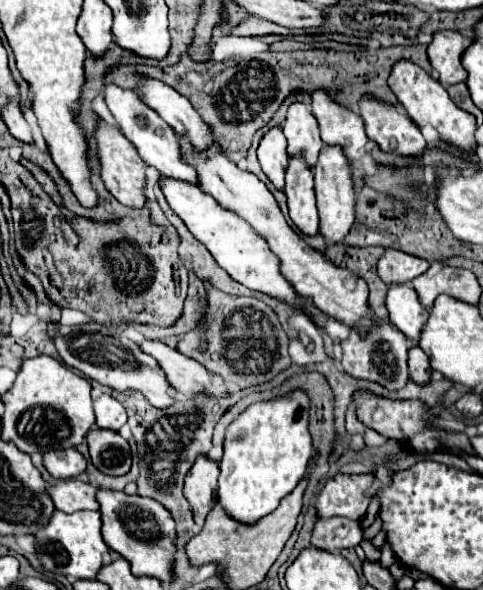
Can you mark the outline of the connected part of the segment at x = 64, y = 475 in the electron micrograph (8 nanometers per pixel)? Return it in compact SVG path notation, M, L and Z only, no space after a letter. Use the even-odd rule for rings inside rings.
M76 449L54 451L44 455L44 467L54 479L72 479L84 473L86 459Z

